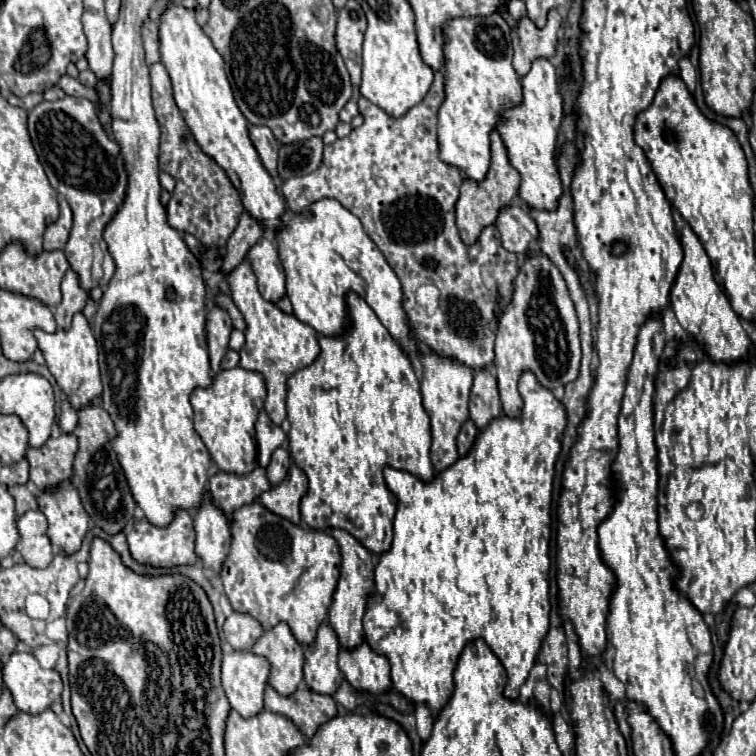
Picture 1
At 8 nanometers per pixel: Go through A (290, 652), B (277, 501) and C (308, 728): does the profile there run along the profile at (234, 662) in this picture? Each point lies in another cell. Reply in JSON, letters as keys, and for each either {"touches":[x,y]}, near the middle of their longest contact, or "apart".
{"A":{"touches":[267,661]},"B":"apart","C":{"touches":[263,697]}}

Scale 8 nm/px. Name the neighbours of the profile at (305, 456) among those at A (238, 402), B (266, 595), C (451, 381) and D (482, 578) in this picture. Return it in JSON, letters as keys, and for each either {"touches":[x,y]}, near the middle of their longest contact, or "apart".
{"A":"apart","B":{"touches":[314,529]},"C":{"touches":[430,428]},"D":{"touches":[397,498]}}

